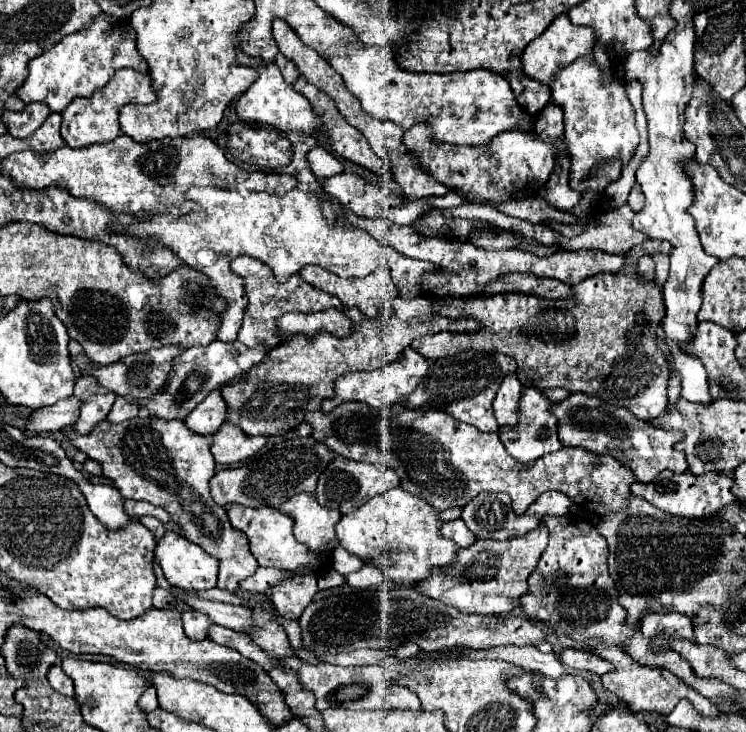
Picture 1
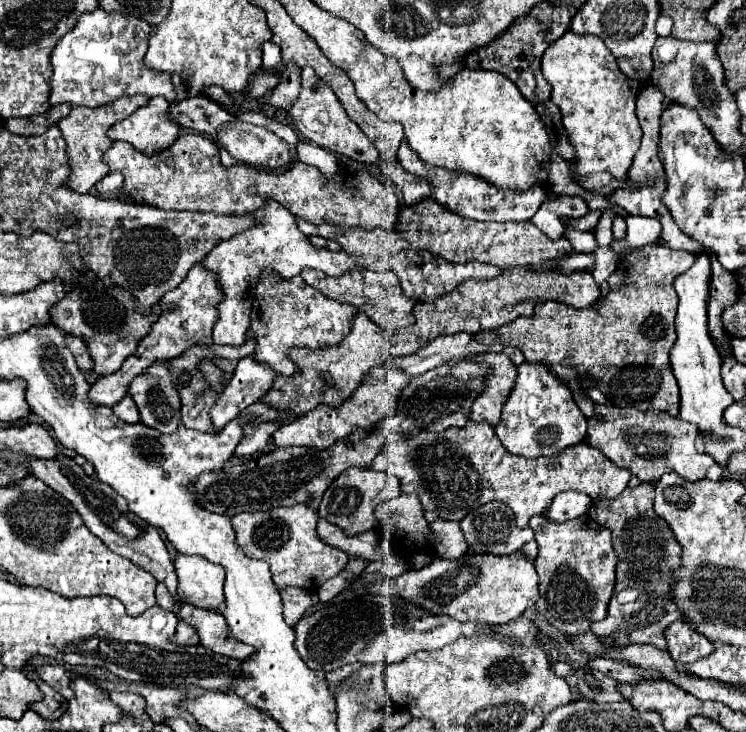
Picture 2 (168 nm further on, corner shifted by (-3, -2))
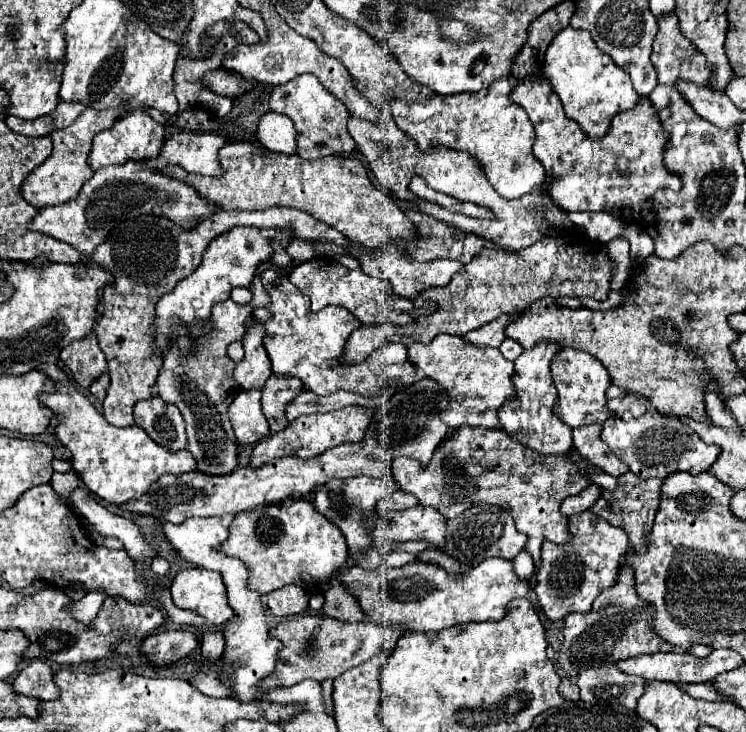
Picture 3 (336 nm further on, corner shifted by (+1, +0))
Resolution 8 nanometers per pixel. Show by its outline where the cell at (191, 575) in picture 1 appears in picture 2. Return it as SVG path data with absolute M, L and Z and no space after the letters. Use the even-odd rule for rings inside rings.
M179 554L173 566L183 600L205 610L215 610L219 604L223 604L225 570L219 564L213 564L201 556Z

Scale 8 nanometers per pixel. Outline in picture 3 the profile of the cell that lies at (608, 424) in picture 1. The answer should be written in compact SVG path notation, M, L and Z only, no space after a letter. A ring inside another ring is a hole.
M629 394L623 398L619 416L605 420L601 440L629 466L639 478L667 478L673 472L701 474L711 468L721 448L703 442L687 424L675 416L661 414L647 398Z

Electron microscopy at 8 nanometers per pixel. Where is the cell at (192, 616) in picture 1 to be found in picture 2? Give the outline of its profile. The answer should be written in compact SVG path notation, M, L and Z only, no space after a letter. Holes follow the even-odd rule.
M179 622L177 626L177 636L173 636L177 640L177 644L199 644L199 636L197 636L197 630L187 624L187 622Z

